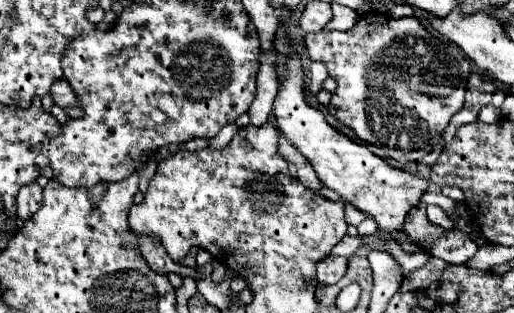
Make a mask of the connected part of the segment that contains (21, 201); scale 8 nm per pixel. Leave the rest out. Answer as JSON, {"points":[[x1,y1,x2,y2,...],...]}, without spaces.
{"points":[[38,183,24,185,16,197,16,205,20,219,32,217,42,207,42,187]]}

